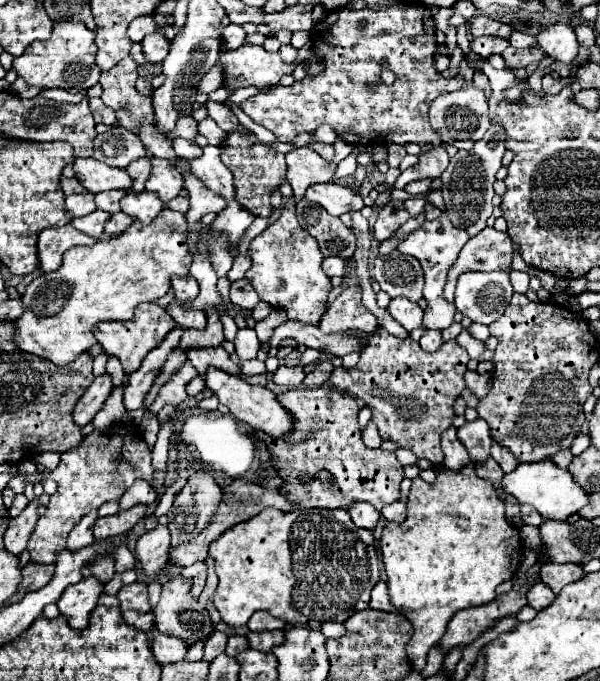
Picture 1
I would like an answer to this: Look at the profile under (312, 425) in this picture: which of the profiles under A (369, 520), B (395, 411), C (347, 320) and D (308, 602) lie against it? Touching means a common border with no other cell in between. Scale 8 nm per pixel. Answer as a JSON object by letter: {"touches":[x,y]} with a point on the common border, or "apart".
{"A":{"touches":[366,502]},"B":{"touches":[344,392]},"C":"apart","D":{"touches":[323,507]}}

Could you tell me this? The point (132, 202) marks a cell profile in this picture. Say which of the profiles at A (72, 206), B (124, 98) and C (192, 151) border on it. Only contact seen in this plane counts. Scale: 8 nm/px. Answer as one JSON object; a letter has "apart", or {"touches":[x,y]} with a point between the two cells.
{"A":"apart","B":"apart","C":"apart"}

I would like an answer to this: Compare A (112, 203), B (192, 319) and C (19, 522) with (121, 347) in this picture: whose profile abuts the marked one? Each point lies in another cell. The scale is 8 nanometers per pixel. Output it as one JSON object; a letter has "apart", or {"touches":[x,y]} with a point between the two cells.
{"A":"apart","B":{"touches":[171,316]},"C":"apart"}

